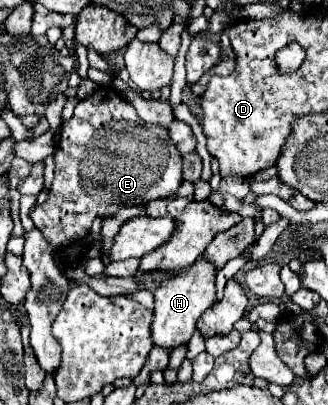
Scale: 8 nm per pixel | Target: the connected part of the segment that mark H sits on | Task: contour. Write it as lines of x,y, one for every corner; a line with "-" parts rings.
197,259
191,267
177,271
173,279
163,281
161,287
155,291
155,311
151,325
153,345
169,351
187,345
191,335
195,333
197,319
213,305
215,305
215,267
207,261

